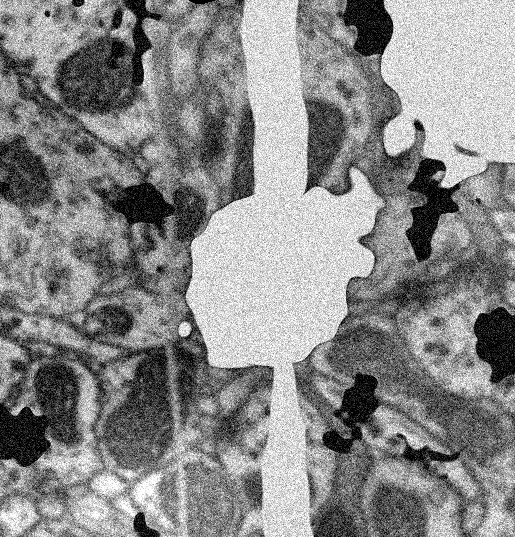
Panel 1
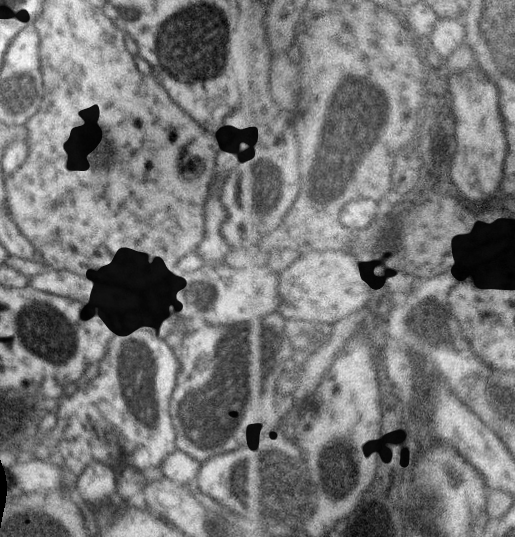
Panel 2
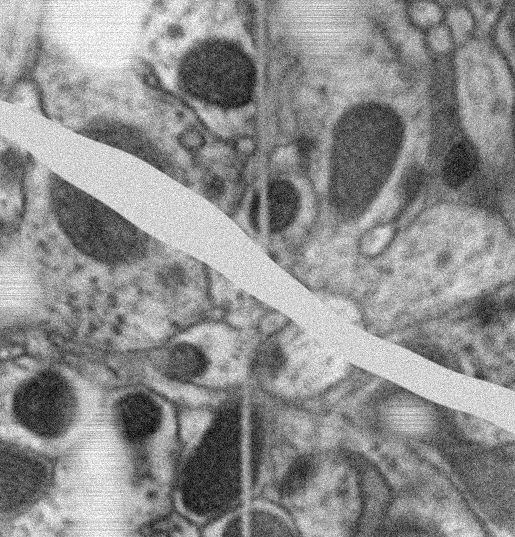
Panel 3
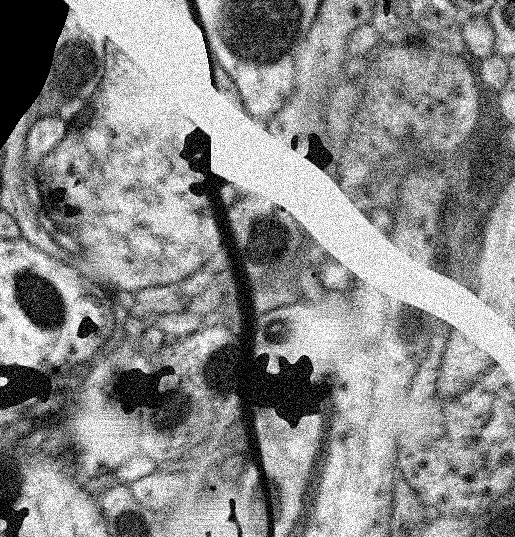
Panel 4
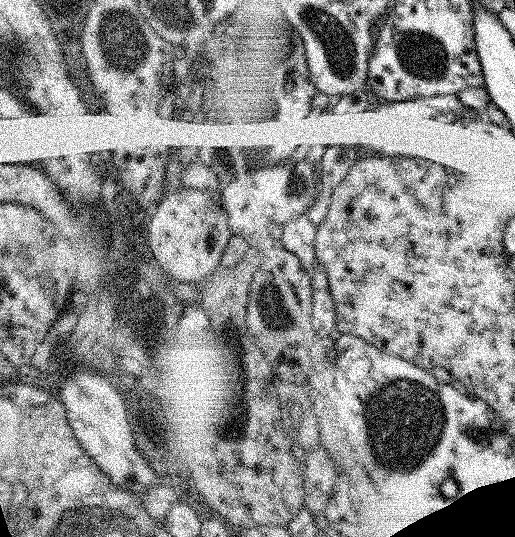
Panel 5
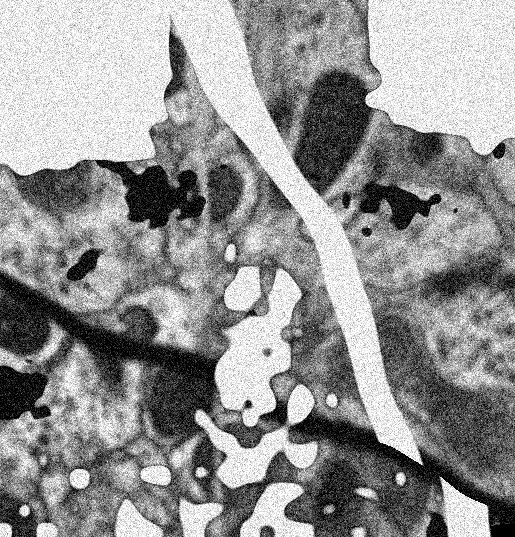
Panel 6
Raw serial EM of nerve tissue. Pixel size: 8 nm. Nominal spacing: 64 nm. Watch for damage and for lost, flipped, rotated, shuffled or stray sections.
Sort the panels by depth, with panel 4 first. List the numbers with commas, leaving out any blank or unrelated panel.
4, 5, 2, 1, 6, 3

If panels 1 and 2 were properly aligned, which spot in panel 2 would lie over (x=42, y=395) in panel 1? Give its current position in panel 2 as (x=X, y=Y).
(x=124, y=368)

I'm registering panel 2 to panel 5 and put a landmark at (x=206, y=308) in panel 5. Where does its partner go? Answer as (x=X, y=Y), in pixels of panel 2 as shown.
(x=334, y=221)

